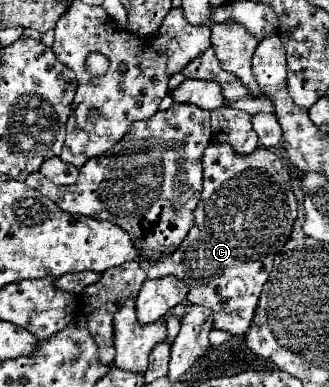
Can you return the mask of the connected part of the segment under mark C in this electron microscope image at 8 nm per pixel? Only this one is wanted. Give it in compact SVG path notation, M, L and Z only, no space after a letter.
M209 143L203 153L203 191L199 205L193 211L195 223L187 233L187 239L177 247L175 253L165 255L163 259L139 259L139 267L147 273L149 279L159 279L175 275L185 281L189 287L187 301L211 301L215 329L231 331L233 335L247 333L247 327L253 323L255 307L261 295L261 287L273 269L275 253L287 243L291 229L297 221L297 199L293 195L291 177L281 159L263 147L257 147L251 155L235 155L227 143Z

